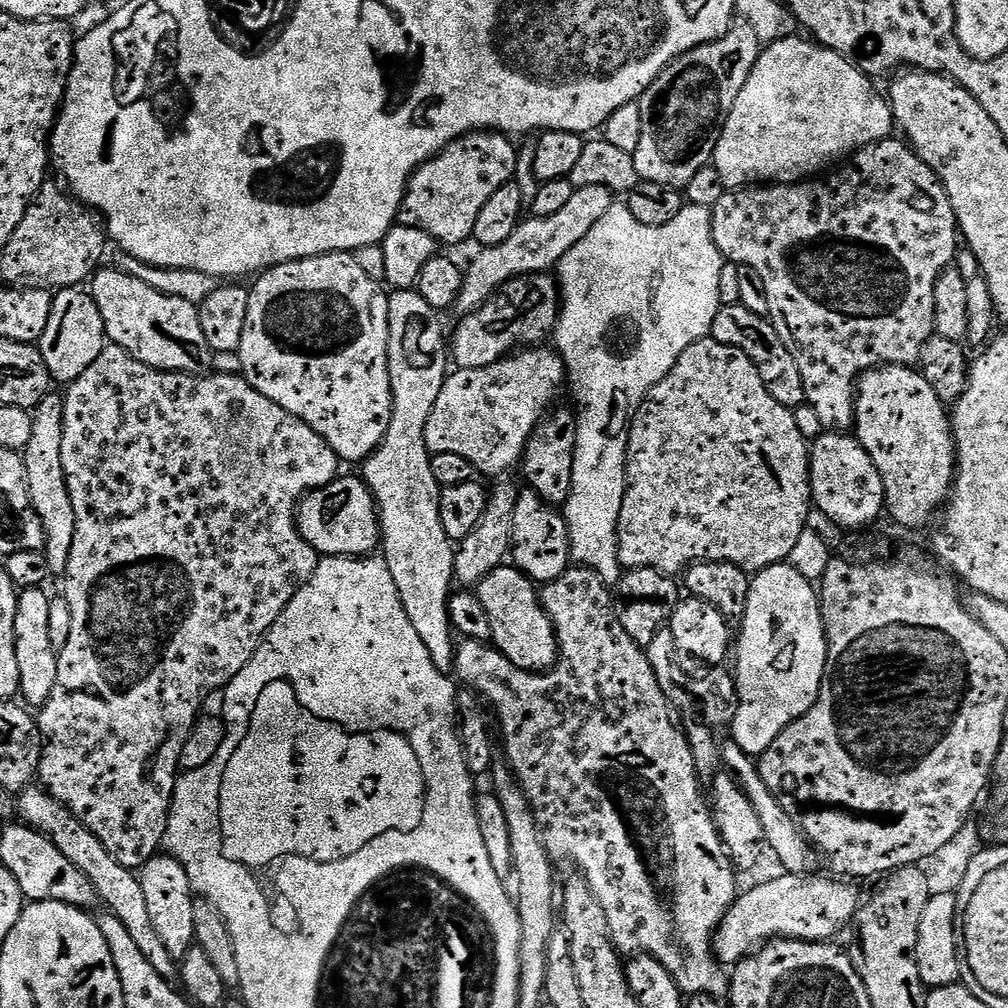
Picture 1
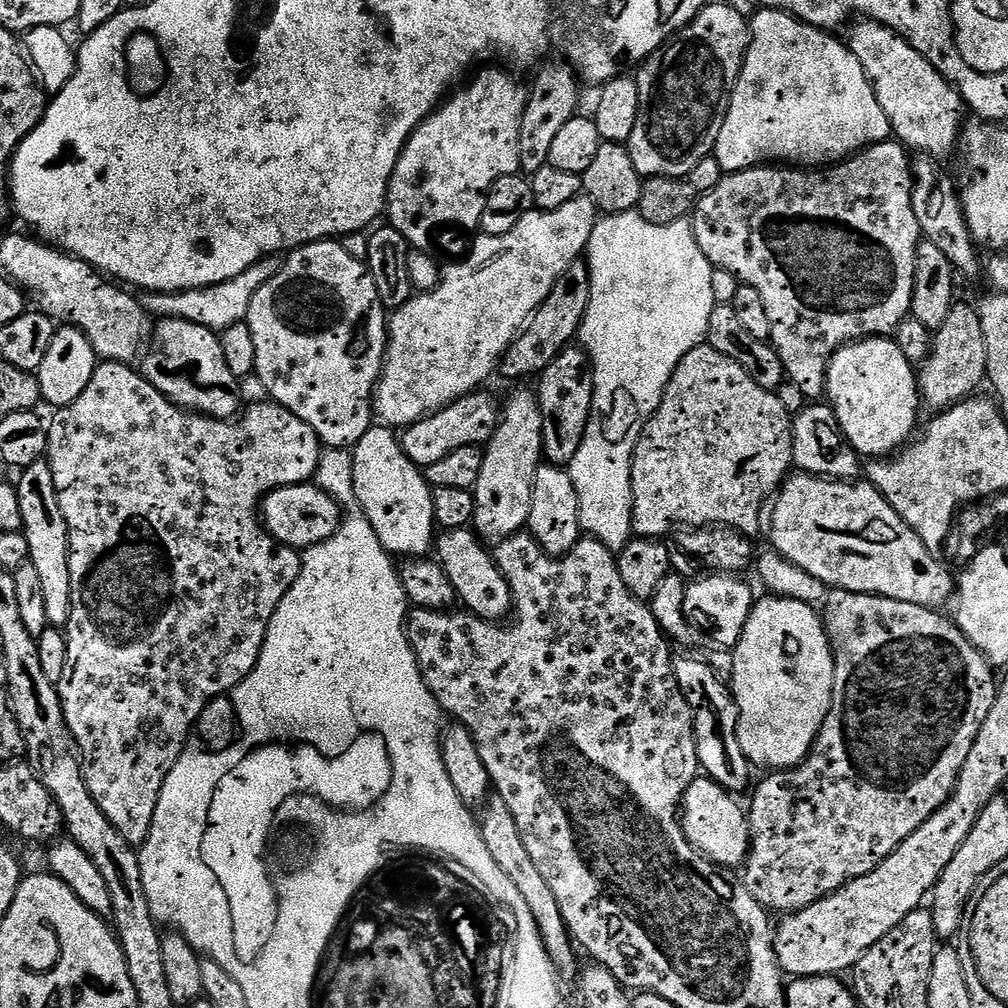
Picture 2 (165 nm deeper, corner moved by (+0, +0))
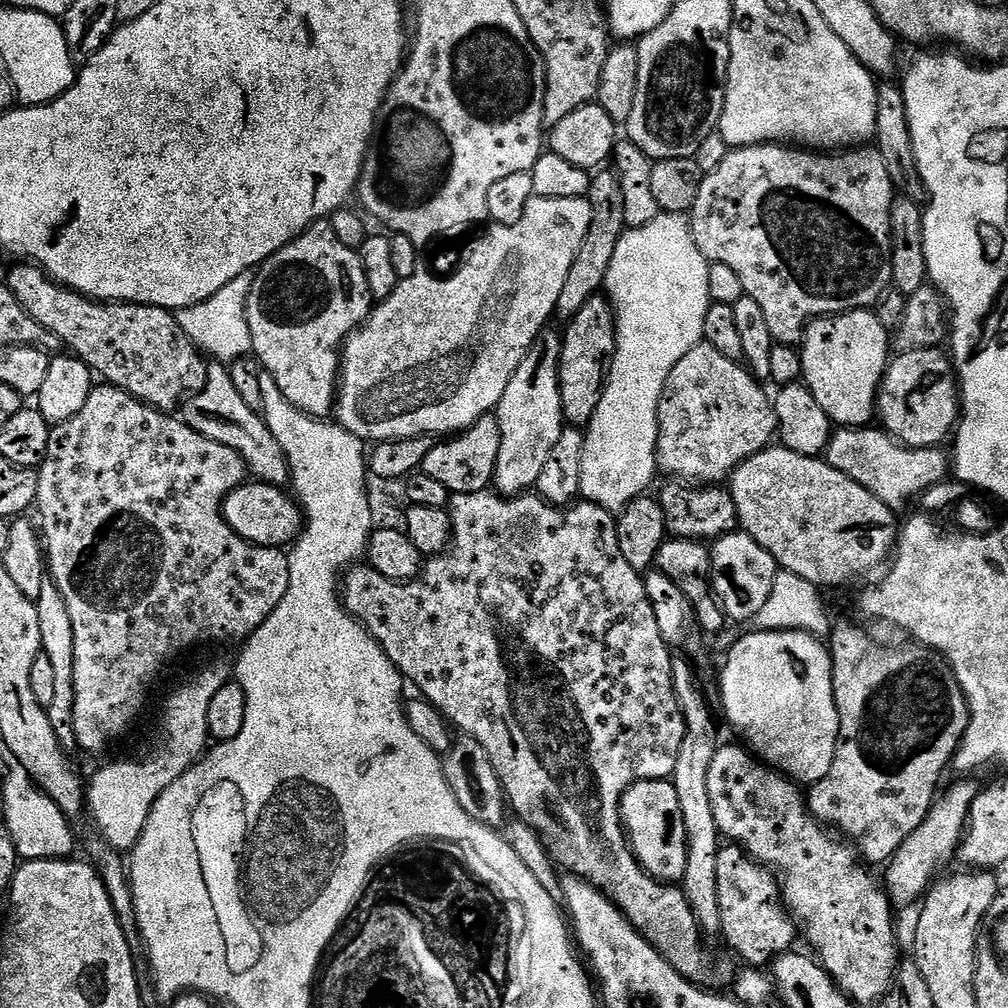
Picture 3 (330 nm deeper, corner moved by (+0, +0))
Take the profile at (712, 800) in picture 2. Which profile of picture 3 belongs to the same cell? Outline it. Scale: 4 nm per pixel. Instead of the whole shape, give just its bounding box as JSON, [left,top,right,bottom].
[620,779,688,881]

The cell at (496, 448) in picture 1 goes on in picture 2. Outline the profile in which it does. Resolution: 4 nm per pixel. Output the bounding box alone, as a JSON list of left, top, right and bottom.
[399,390,498,470]

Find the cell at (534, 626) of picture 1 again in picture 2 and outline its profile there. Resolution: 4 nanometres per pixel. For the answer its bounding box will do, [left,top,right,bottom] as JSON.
[434,527,514,622]

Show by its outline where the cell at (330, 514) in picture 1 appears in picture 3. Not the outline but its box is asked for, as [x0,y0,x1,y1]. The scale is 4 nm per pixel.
[224,482,302,549]

